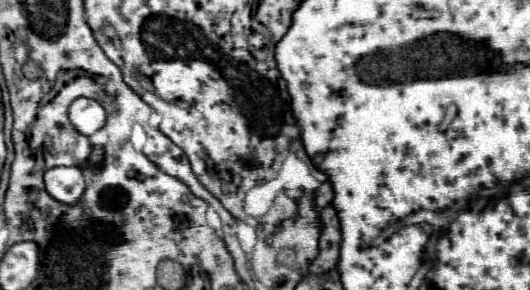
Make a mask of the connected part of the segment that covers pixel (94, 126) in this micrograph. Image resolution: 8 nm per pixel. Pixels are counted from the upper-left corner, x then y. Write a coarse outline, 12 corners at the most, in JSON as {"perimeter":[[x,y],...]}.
{"perimeter":[[79,97],[69,119],[79,133],[95,133],[107,113],[97,101]]}

